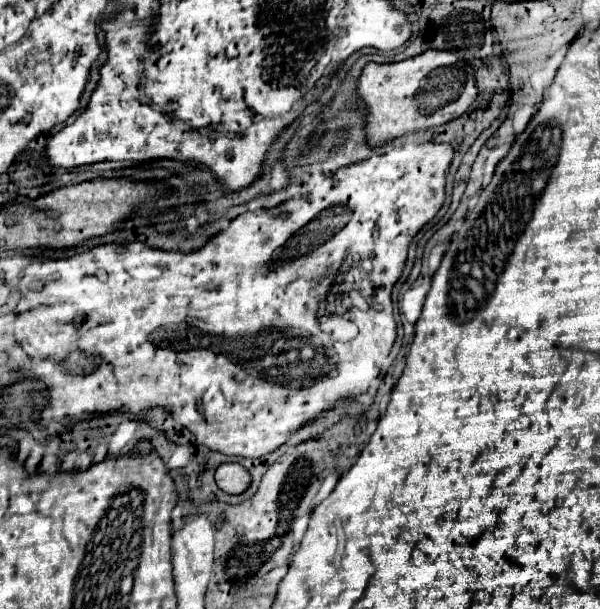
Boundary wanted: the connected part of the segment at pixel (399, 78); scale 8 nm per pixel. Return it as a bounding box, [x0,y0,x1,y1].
[358,49,478,147]

